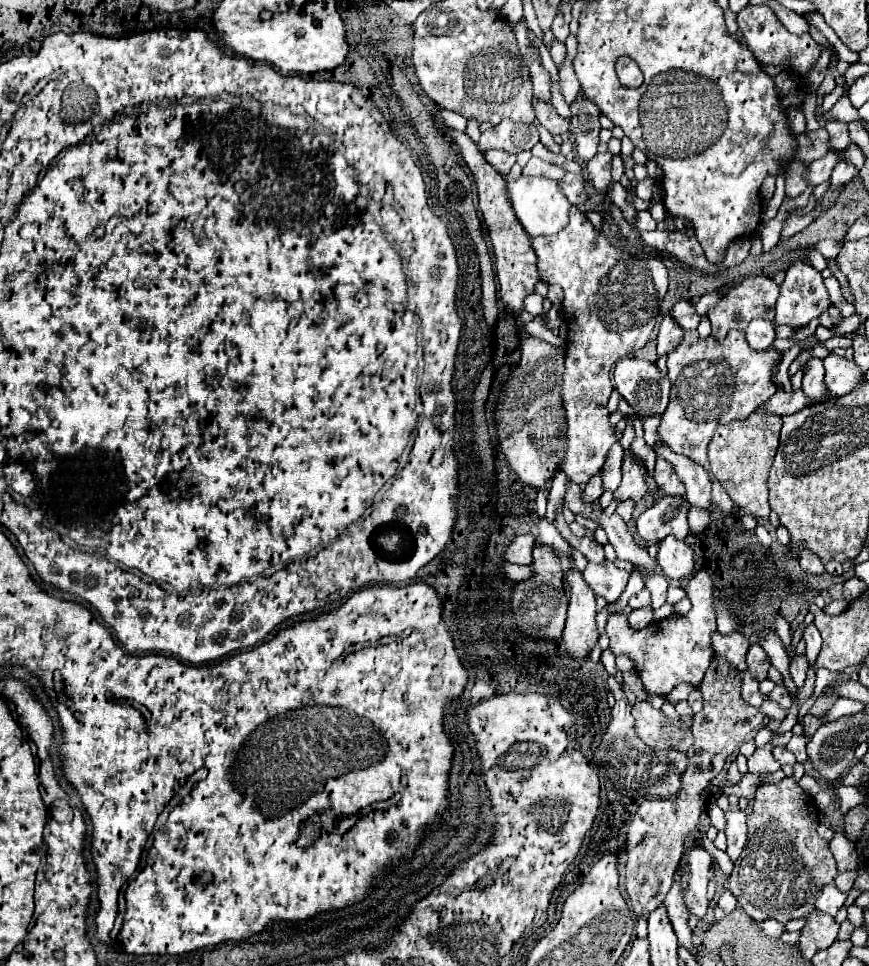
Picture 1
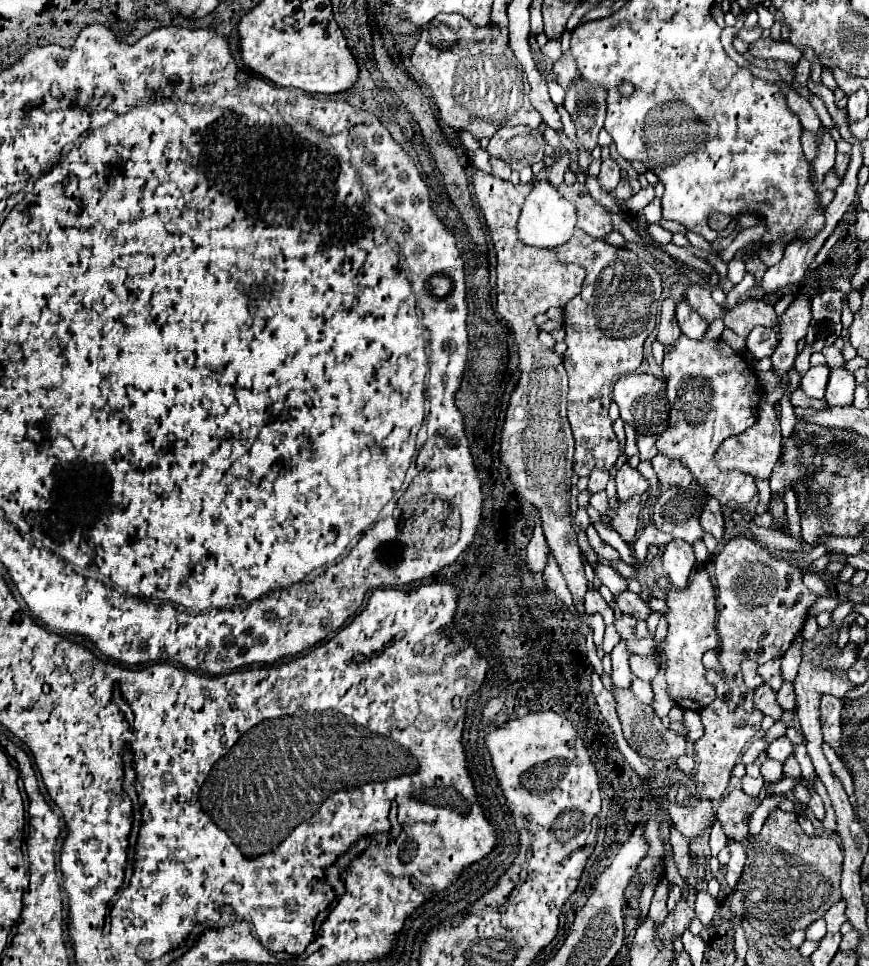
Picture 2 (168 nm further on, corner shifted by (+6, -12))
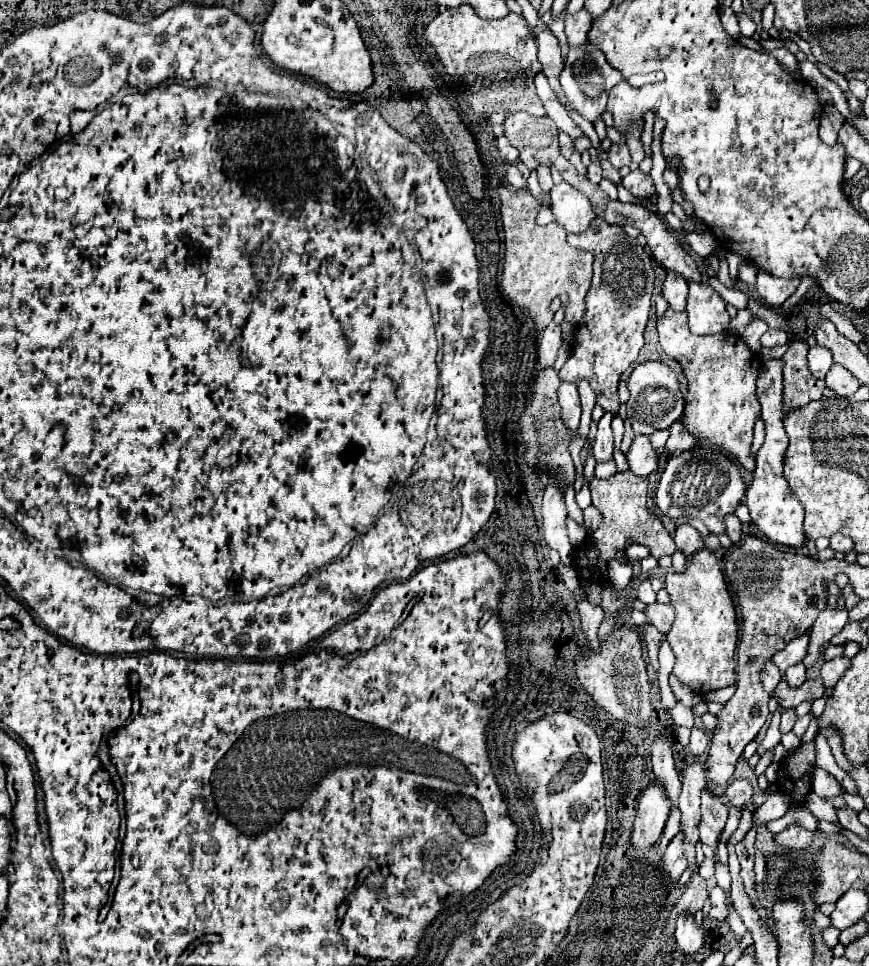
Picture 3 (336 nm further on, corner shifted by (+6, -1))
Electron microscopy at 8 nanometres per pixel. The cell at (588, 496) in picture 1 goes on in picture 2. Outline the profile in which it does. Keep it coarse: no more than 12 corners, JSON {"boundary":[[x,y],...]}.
{"boundary":[[594,469],[588,479],[588,493],[604,491],[610,475]]}

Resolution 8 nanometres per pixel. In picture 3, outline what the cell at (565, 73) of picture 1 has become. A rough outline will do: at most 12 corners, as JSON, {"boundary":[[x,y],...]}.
{"boundary":[[580,10],[566,18],[570,46],[586,42],[594,18]]}

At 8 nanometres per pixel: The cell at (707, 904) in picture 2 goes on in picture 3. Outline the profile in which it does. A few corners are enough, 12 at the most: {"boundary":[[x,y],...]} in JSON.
{"boundary":[[720,886],[710,892],[710,918],[728,920],[728,898]]}

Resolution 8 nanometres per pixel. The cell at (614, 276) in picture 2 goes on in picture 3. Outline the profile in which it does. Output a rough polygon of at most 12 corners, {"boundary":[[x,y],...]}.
{"boundary":[[596,218],[570,246],[596,256],[560,380],[588,380],[616,414],[644,346],[654,270]]}

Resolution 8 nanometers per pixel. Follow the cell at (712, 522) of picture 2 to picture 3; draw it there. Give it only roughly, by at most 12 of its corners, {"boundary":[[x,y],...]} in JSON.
{"boundary":[[726,516],[726,534],[738,544],[742,540],[742,522]]}

